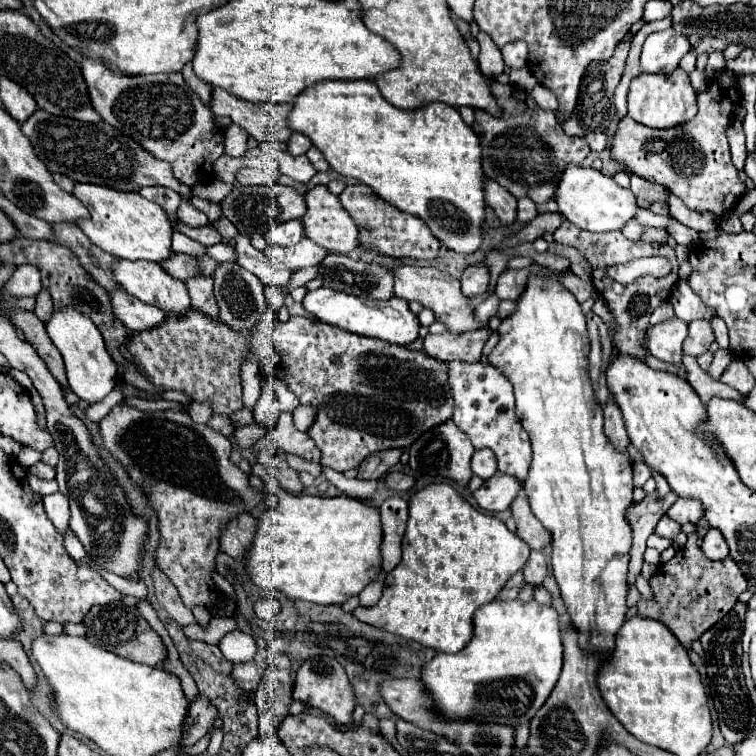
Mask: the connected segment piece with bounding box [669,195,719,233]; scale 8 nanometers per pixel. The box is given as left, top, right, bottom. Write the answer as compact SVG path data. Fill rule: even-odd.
M675 195L669 197L669 209L671 209L671 217L677 219L679 223L695 229L695 231L713 231L719 229L719 219L713 213L699 213L699 211L691 211L687 209Z

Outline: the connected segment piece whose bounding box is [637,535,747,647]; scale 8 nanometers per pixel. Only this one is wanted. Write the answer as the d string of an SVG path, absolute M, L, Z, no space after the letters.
M689 535L685 549L679 549L669 563L661 565L649 585L655 593L655 601L639 601L639 615L667 625L685 647L729 613L737 603L737 597L747 589L747 581L735 561L731 557L709 561L697 545L697 535Z

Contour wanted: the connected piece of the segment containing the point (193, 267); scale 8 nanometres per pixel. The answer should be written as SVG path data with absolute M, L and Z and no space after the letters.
M171 253L171 257L159 265L175 279L189 279L189 277L199 275L199 267L195 259L185 253Z

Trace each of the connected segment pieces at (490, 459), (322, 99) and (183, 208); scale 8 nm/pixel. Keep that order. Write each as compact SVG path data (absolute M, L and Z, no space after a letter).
M479 449L479 451L475 451L475 455L471 459L471 469L473 469L473 475L477 475L481 479L493 477L497 473L495 453L491 449Z
M321 81L299 93L287 123L293 133L311 137L311 143L325 155L333 171L369 185L397 209L421 217L449 249L459 253L473 253L479 249L479 225L485 213L481 147L477 135L461 119L455 107L435 101L419 109L399 109L383 99L373 81Z
M185 197L181 199L181 205L179 205L177 215L179 215L179 219L181 219L185 225L189 225L189 227L201 227L201 225L207 225L207 223L209 223L209 221L207 221L207 215L201 213L201 211L197 211L195 207L191 207Z

